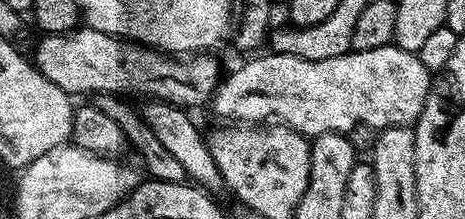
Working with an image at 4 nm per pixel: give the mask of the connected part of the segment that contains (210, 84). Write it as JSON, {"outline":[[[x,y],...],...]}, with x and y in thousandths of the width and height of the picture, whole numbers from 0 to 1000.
{"outline":[[[185,119],[163,123],[120,164],[99,155],[82,169],[71,288],[88,342],[105,356],[155,443],[168,447],[176,420],[194,429],[273,429],[292,420],[325,457],[353,457],[383,493],[419,502],[426,475],[456,452],[462,406],[475,379],[471,292],[454,247],[411,247],[387,265],[376,247],[344,237],[312,201],[295,201],[260,164],[237,164],[217,137]]]}

